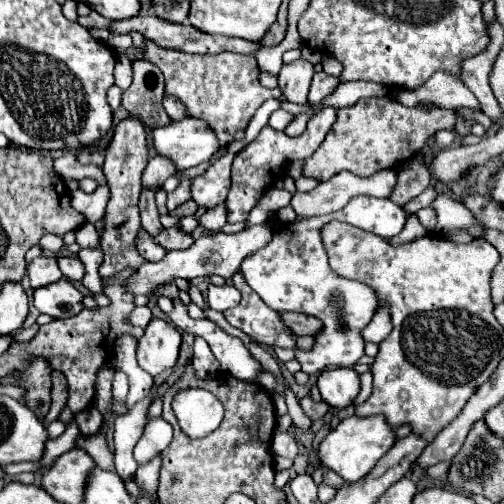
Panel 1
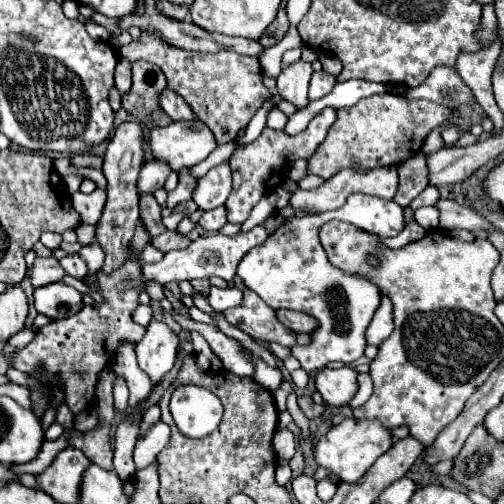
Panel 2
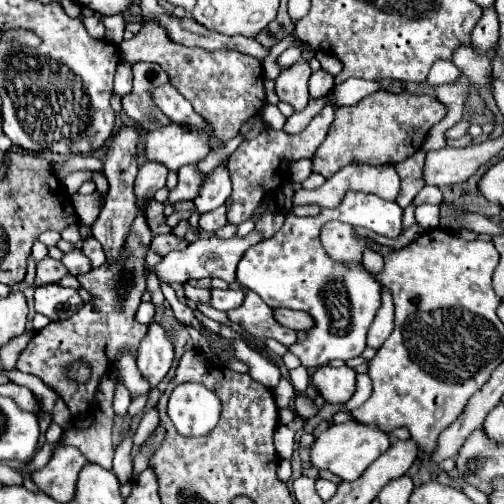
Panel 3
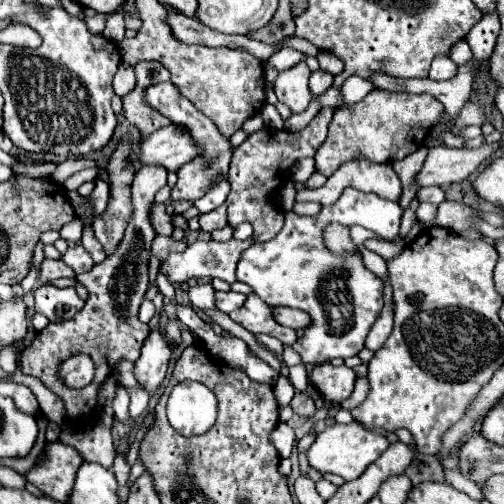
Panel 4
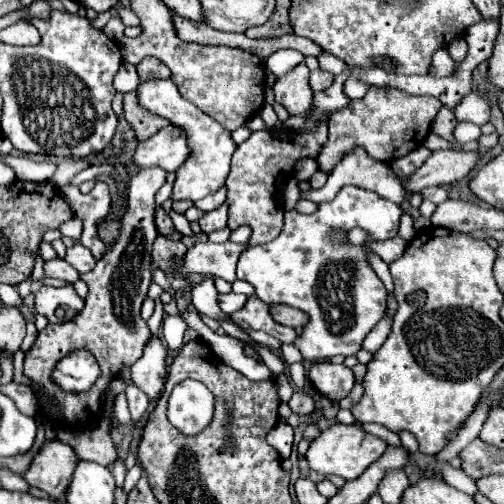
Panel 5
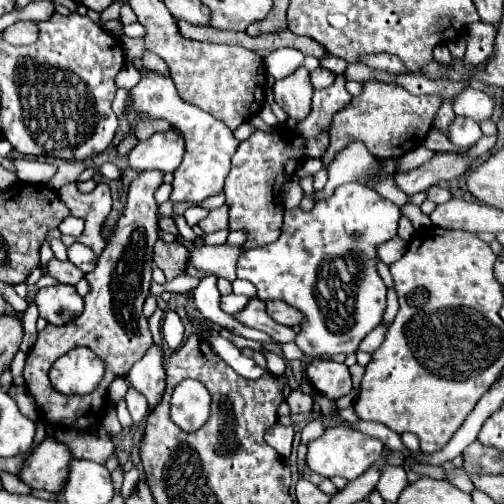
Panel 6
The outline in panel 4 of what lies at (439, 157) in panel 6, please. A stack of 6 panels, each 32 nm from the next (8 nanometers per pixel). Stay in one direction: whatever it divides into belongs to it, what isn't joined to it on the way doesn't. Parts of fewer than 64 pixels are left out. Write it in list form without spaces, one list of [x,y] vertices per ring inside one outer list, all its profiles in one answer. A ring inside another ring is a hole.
[[[500,142],[482,144],[478,148],[430,148],[424,168],[418,174],[420,186],[446,186],[466,180],[486,158],[490,158]]]

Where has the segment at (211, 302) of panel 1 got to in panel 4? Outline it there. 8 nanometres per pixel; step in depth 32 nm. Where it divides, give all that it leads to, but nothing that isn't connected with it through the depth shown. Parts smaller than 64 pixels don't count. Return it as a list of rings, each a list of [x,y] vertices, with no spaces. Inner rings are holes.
[[[232,290],[214,294],[214,304],[222,312],[232,312],[232,310],[240,308],[240,304],[244,304],[244,300],[246,300],[244,294],[238,294],[238,292],[232,292]]]

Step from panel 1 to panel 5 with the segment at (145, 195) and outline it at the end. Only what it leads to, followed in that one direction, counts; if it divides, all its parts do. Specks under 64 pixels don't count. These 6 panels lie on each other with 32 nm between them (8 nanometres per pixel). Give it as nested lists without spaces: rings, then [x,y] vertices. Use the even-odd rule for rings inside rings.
[[[156,208],[156,212],[154,212],[154,224],[156,224],[158,234],[162,234],[162,236],[168,236],[168,234],[174,232],[174,224],[172,224],[170,216],[164,214],[164,208]]]

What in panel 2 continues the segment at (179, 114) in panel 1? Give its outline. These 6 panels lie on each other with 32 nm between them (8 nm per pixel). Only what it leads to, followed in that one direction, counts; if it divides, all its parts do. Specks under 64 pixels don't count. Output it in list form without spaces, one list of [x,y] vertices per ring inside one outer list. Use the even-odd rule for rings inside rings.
[[[168,88],[160,96],[160,106],[172,120],[194,120],[196,118],[196,116],[192,116],[192,110],[188,108],[188,104],[180,96],[172,94],[172,90],[168,90]]]

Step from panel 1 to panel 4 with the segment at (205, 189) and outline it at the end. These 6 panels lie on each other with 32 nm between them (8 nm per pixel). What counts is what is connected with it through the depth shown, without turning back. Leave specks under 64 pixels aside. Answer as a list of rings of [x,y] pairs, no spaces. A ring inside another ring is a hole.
[[[218,176],[216,182],[206,190],[206,194],[194,202],[194,206],[200,210],[200,214],[212,212],[214,208],[218,208],[218,206],[222,206],[226,202],[228,192],[230,192],[228,178],[226,176]]]

